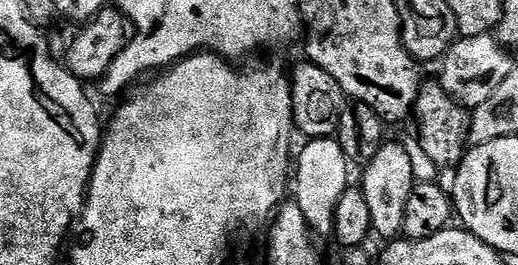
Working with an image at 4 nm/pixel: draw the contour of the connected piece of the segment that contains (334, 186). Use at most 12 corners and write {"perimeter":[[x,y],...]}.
{"perimeter":[[332,136],[295,157],[295,203],[329,237],[351,164]]}

